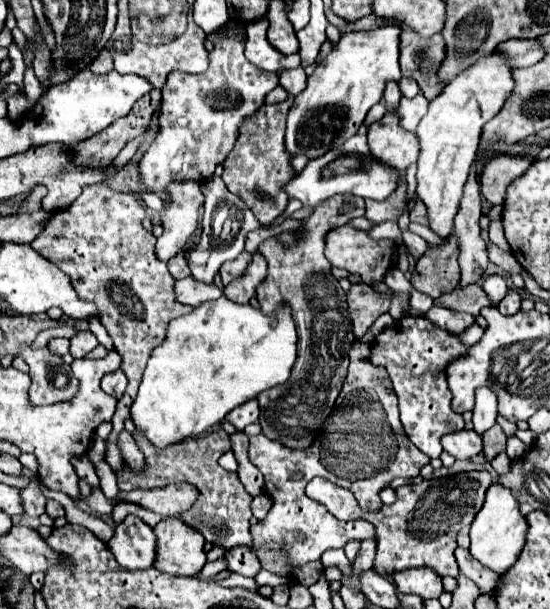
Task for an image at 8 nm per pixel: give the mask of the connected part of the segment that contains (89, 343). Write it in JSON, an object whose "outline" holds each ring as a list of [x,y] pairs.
{"outline":[[[85,330],[85,332],[77,332],[73,338],[71,338],[71,356],[74,359],[81,359],[89,350],[93,350],[97,346],[97,338],[93,332]]]}

